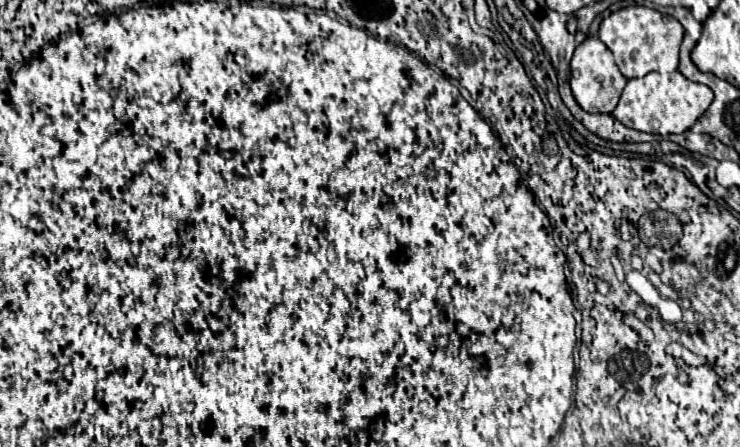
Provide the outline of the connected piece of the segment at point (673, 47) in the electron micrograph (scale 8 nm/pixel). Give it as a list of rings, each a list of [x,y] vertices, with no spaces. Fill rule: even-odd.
[[[631,5],[611,13],[599,27],[599,39],[609,47],[619,71],[627,77],[643,77],[651,71],[671,73],[679,65],[679,47],[683,41],[683,25],[671,15],[663,15],[655,9]]]

